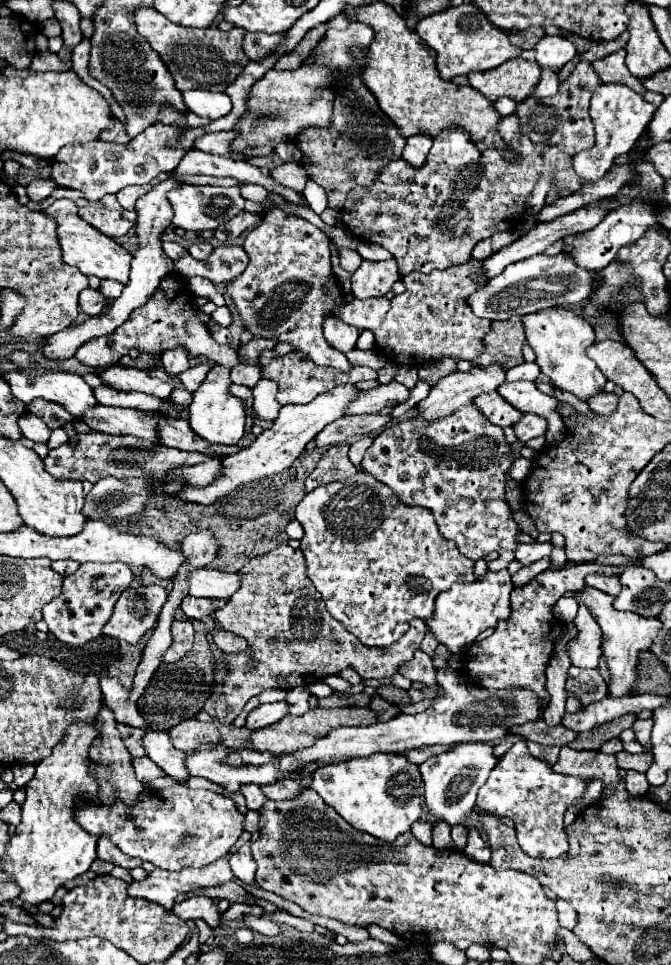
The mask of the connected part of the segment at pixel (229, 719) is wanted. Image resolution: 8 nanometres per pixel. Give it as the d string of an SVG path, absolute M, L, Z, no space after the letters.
M281 545L265 555L259 555L257 559L251 559L241 567L241 589L229 599L229 603L223 609L215 611L215 619L223 631L231 631L239 637L243 637L249 645L249 651L245 653L223 653L227 675L223 679L221 695L215 703L215 717L223 725L231 725L235 717L243 711L245 703L251 697L257 697L265 689L293 689L299 685L311 685L313 681L325 679L329 675L339 675L343 669L353 667L361 679L383 679L397 673L397 667L405 661L409 661L415 653L415 649L421 645L427 625L421 619L413 619L409 631L395 643L387 647L367 647L363 645L353 633L349 633L335 617L329 615L325 609L325 603L321 597L317 597L319 591L313 587L313 583L307 577L305 569L305 557L299 549L291 549L287 545Z

